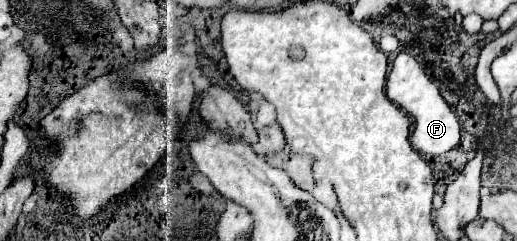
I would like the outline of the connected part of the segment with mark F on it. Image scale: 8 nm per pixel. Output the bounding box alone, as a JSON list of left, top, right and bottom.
[387,52,459,158]

